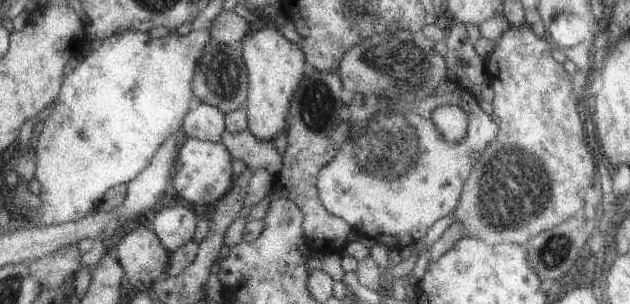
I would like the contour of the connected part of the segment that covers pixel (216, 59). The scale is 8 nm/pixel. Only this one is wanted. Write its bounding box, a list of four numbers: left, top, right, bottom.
[191,42,247,114]

